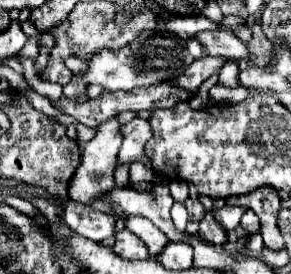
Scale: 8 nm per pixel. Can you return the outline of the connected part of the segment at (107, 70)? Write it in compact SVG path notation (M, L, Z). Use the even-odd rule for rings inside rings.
M164 28L142 30L138 34L138 38L134 42L130 42L130 46L124 46L120 50L100 50L100 52L92 54L86 60L88 68L84 72L72 76L72 80L64 86L64 94L68 98L74 98L76 92L78 94L82 92L82 82L84 82L84 86L98 84L98 86L102 86L108 92L116 92L116 90L128 92L132 88L152 86L152 84L176 78L192 62L194 62L194 58L186 50L186 40L182 40L178 34L168 32Z

